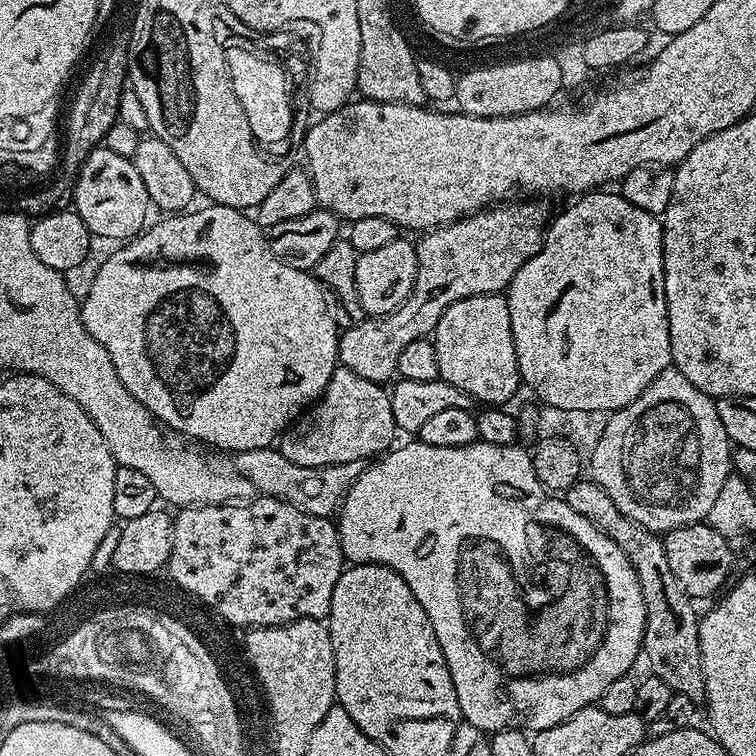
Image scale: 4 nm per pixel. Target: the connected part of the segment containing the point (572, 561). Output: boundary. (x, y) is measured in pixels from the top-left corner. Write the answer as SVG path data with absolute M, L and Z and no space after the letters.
M419 442L402 444L369 463L344 495L338 513L338 527L345 561L352 564L385 564L402 574L406 586L414 590L414 598L422 602L422 610L426 610L434 626L434 634L442 646L442 654L458 694L461 717L481 734L500 732L504 728L538 733L550 726L558 726L558 722L570 718L570 714L578 714L578 710L593 707L610 682L633 671L632 663L641 659L644 647L648 607L638 574L634 566L630 566L626 554L622 554L619 546L602 534L602 530L574 511L567 499L550 494L540 485L540 479L532 470L531 455L523 452L520 446L439 448Z

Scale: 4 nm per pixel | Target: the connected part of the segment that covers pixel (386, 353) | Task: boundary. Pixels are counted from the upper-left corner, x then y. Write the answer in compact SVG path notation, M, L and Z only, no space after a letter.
M504 202L499 206L482 208L471 216L464 216L449 224L441 224L440 227L423 233L415 241L418 270L411 294L393 312L388 312L385 316L368 316L363 320L349 323L347 325L349 328L340 332L339 363L370 382L387 385L397 375L396 367L403 348L409 342L431 337L438 326L438 318L442 318L442 314L446 314L446 310L454 306L454 302L471 296L503 293L514 278L514 274L518 274L520 267L544 243L546 225L550 220L550 216L544 213L542 205L532 204L540 202L516 203L520 202Z

